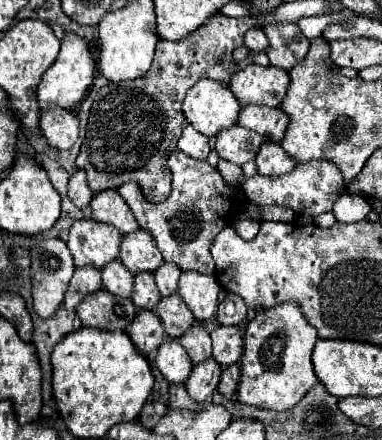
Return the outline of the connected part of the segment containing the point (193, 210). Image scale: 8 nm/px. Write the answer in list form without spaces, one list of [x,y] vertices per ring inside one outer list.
[[[180,150],[170,154],[170,172],[172,172],[172,192],[168,200],[152,204],[144,198],[138,184],[122,184],[118,194],[130,206],[142,230],[148,230],[158,250],[164,256],[164,262],[176,264],[182,272],[194,270],[200,274],[214,274],[214,260],[210,254],[210,244],[226,224],[234,222],[242,208],[248,204],[240,188],[230,188],[224,184],[220,172],[208,166],[206,160],[194,160]]]

